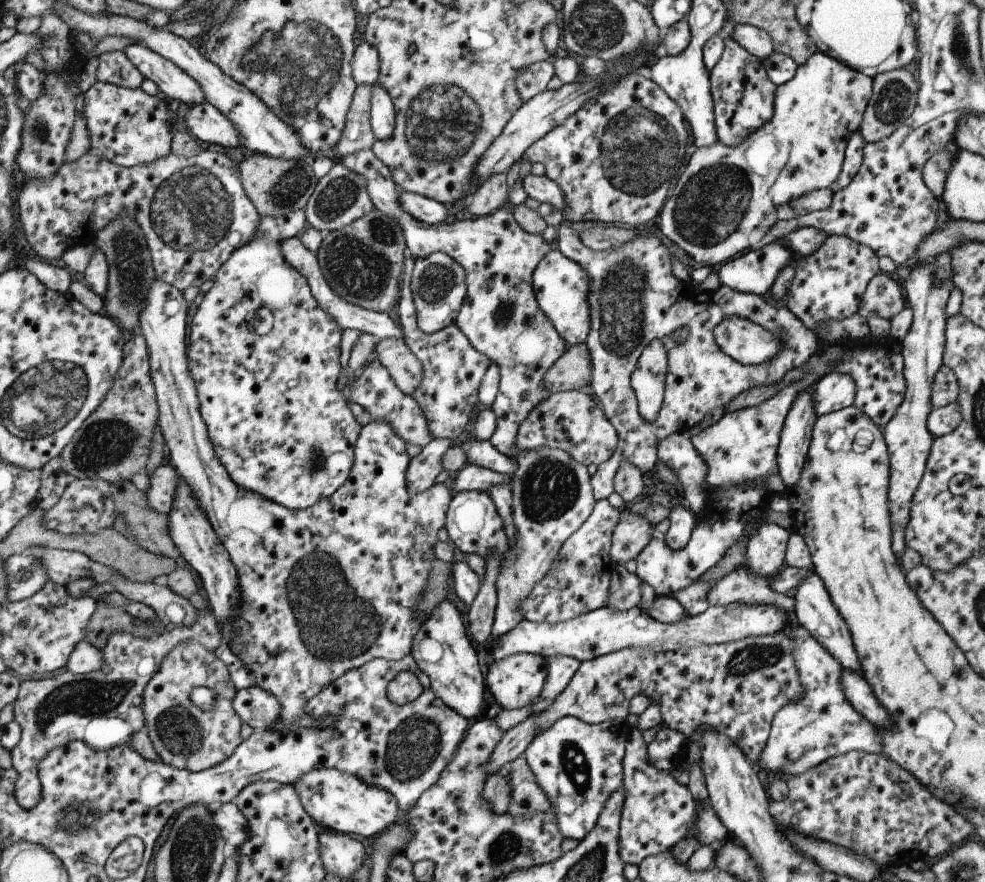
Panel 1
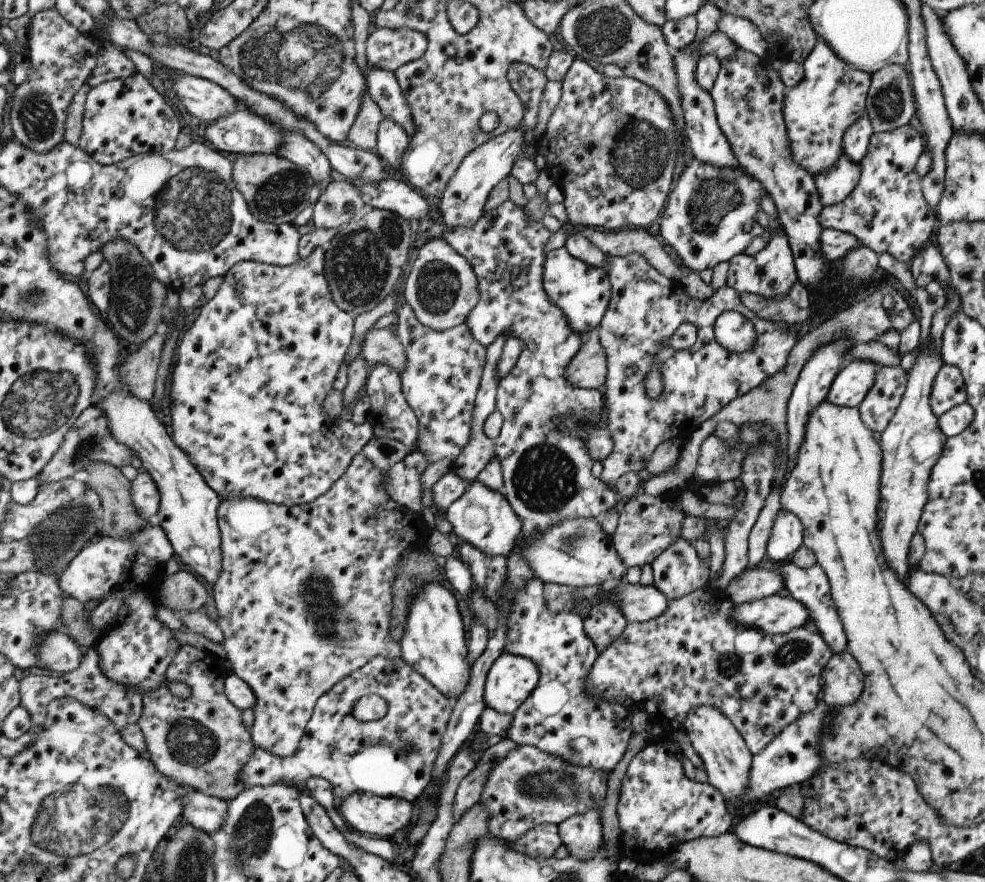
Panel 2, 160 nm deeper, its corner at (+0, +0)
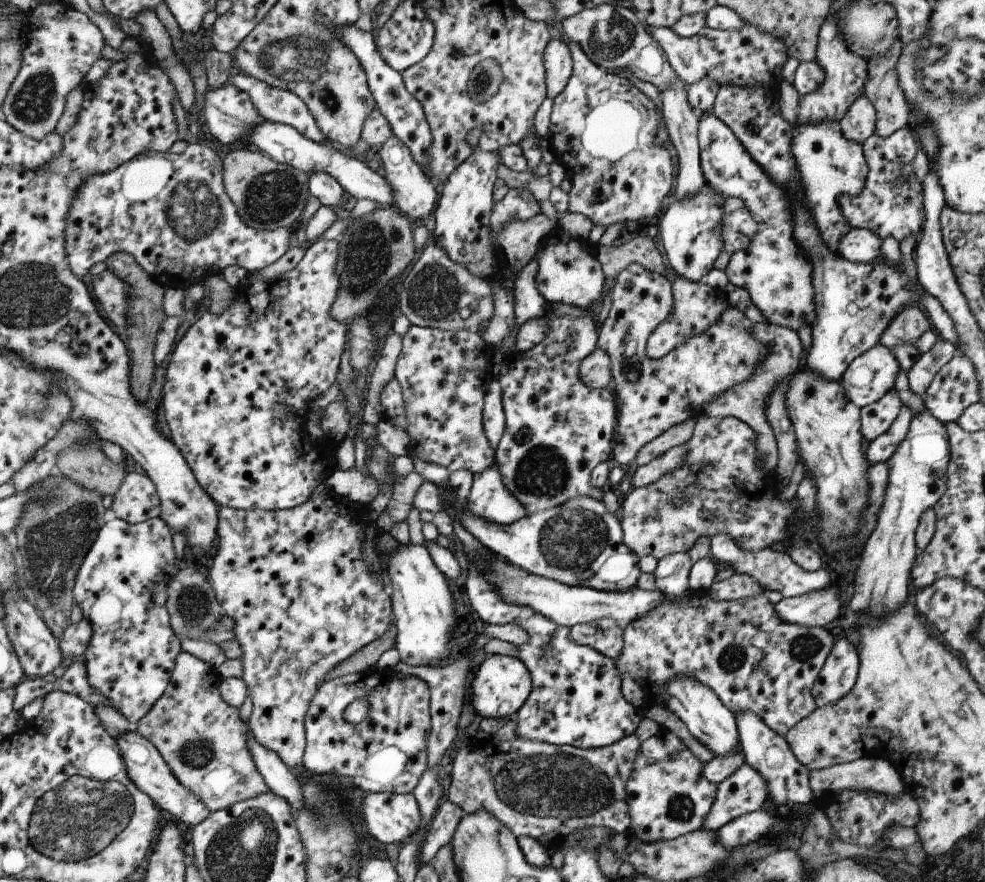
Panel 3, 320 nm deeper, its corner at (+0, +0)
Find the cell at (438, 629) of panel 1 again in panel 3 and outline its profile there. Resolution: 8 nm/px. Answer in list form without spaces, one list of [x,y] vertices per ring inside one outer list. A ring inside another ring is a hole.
[[[398,543],[387,555],[384,566],[390,580],[390,603],[393,624],[396,628],[394,648],[406,665],[427,665],[451,657],[447,646],[449,631],[454,621],[451,594],[445,578],[433,564],[423,545]]]

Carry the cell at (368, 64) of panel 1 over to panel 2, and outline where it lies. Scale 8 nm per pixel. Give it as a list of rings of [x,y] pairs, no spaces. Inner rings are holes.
[[[376,28],[365,40],[365,59],[369,66],[392,72],[421,58],[425,48],[425,36],[415,30]]]

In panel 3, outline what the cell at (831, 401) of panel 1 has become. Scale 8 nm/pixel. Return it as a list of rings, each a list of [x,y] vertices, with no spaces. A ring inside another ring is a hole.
[[[877,344],[854,358],[839,382],[846,397],[861,408],[889,392],[899,370],[892,350]]]

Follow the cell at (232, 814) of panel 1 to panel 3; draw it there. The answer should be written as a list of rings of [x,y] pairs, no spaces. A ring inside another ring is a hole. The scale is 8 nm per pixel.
[[[129,727],[120,735],[114,736],[113,740],[116,742],[116,747],[125,763],[129,780],[143,794],[153,800],[157,807],[161,810],[167,810],[176,822],[183,822],[183,824],[194,827],[209,814],[205,805],[175,780],[159,751],[146,738],[143,738],[135,727]]]

